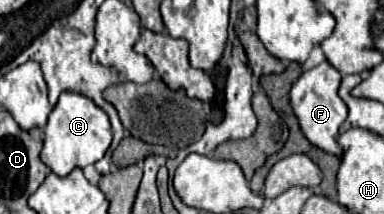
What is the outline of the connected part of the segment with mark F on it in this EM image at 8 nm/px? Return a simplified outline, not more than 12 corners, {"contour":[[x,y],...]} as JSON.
{"contour":[[328,61],[304,71],[290,89],[300,131],[336,157],[348,109],[342,75]]}

